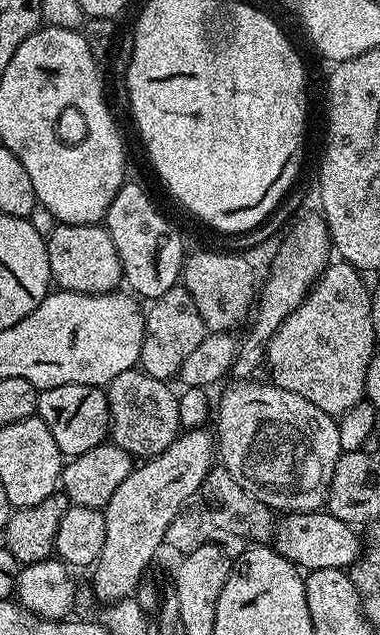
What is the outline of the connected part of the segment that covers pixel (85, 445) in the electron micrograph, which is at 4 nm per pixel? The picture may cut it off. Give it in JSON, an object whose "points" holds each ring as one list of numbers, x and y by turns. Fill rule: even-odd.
{"points":[[68,384,43,388,37,393,36,415,47,422,62,457,72,458,95,450,109,436,109,397,104,387,95,384]]}

